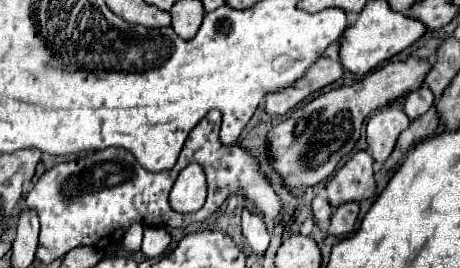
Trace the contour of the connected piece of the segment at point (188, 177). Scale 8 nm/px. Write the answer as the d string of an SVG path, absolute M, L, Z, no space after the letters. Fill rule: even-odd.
M189 163L177 177L171 195L169 205L177 213L193 213L203 207L207 199L207 181L205 171L199 163Z

